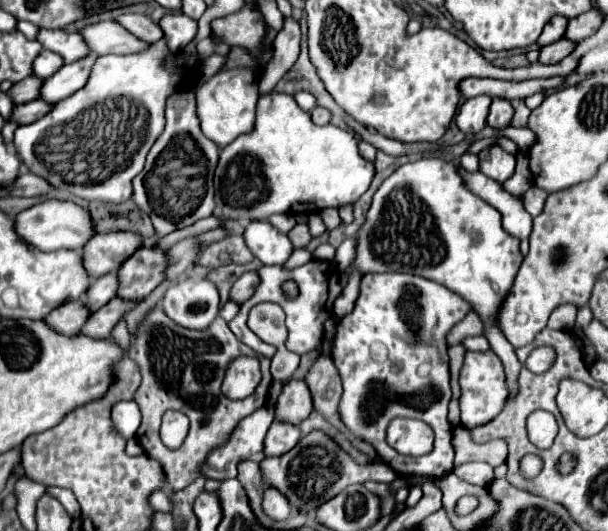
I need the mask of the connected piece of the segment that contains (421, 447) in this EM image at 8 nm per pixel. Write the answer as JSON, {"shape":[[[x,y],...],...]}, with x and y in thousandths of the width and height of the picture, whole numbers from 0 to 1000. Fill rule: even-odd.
{"shape":[[[655,787],[638,802],[638,836],[668,859],[694,859],[709,851],[714,817],[692,791]]]}

